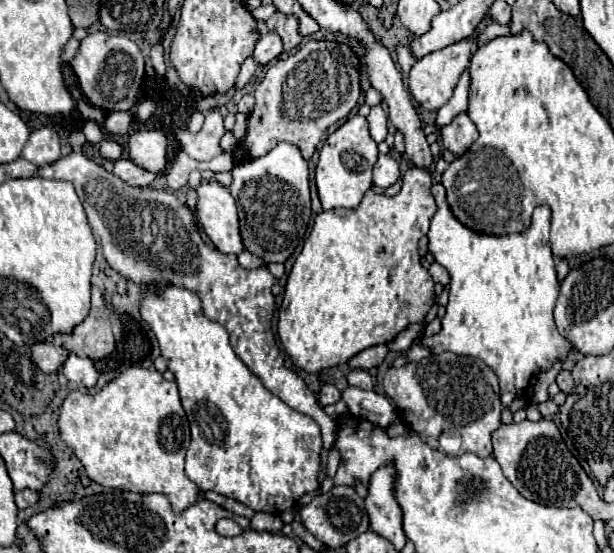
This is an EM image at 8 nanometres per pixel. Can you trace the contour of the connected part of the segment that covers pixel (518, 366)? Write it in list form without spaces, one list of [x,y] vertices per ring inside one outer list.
[[[440,183],[432,187],[432,195],[438,203],[438,211],[430,223],[430,253],[434,255],[434,261],[446,267],[450,273],[450,299],[446,305],[444,315],[444,327],[440,333],[432,337],[422,337],[416,343],[422,347],[428,347],[432,353],[452,351],[456,355],[476,357],[482,359],[498,377],[502,391],[516,393],[514,403],[510,405],[510,411],[516,413],[518,409],[524,409],[526,397],[522,397],[522,391],[530,385],[530,377],[546,371],[552,367],[554,359],[566,359],[570,351],[570,343],[558,333],[554,325],[554,303],[560,291],[554,259],[550,251],[550,209],[548,207],[536,207],[532,215],[532,225],[520,233],[520,235],[506,235],[506,237],[494,237],[494,235],[478,235],[470,229],[466,229],[456,217],[452,215],[448,203],[446,203],[446,191]]]

